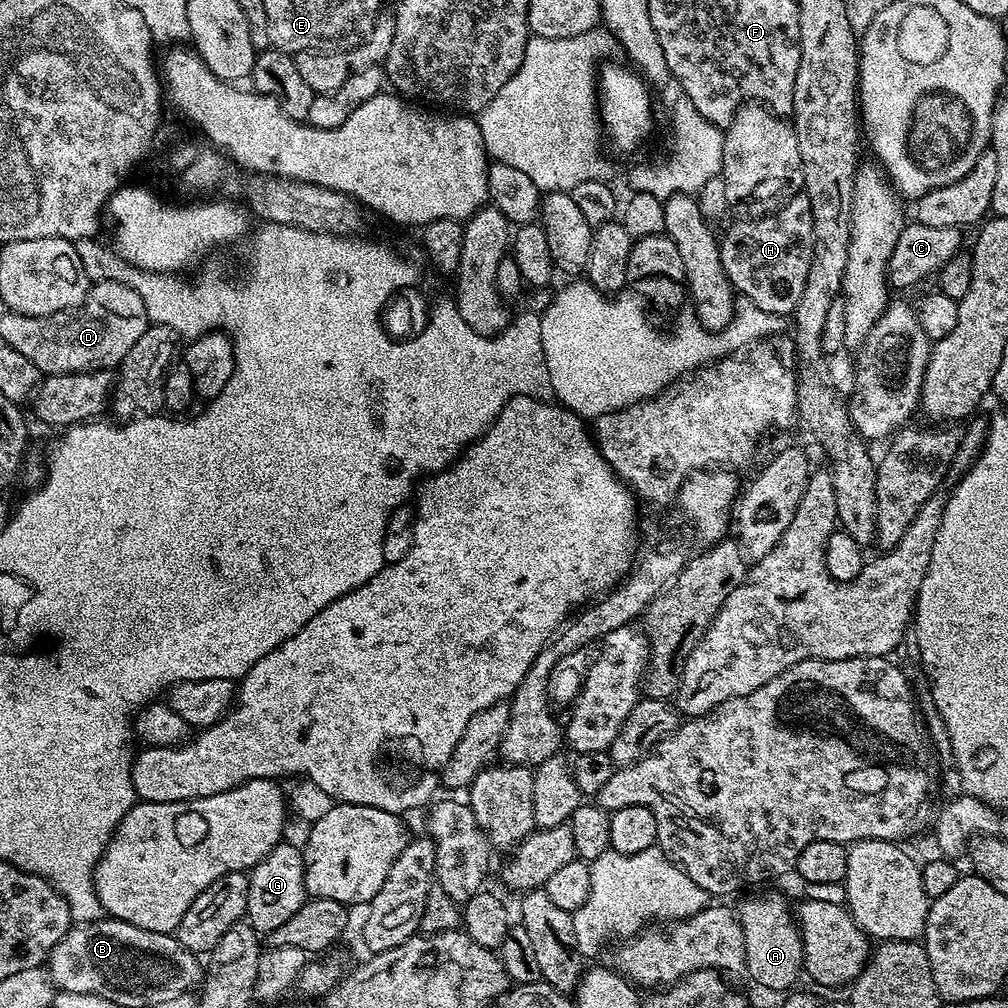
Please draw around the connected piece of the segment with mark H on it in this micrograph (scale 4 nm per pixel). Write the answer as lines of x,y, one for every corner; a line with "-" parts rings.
802,190
789,196
780,207
767,214
757,215
752,220
740,220
725,230
719,237
722,270
728,275
733,289
743,299
754,302
758,310
766,310
766,314
774,314
781,318
791,317
798,306
798,298
802,298
802,289
806,287
806,274
810,274
810,258
814,242
814,218
810,210
810,198

